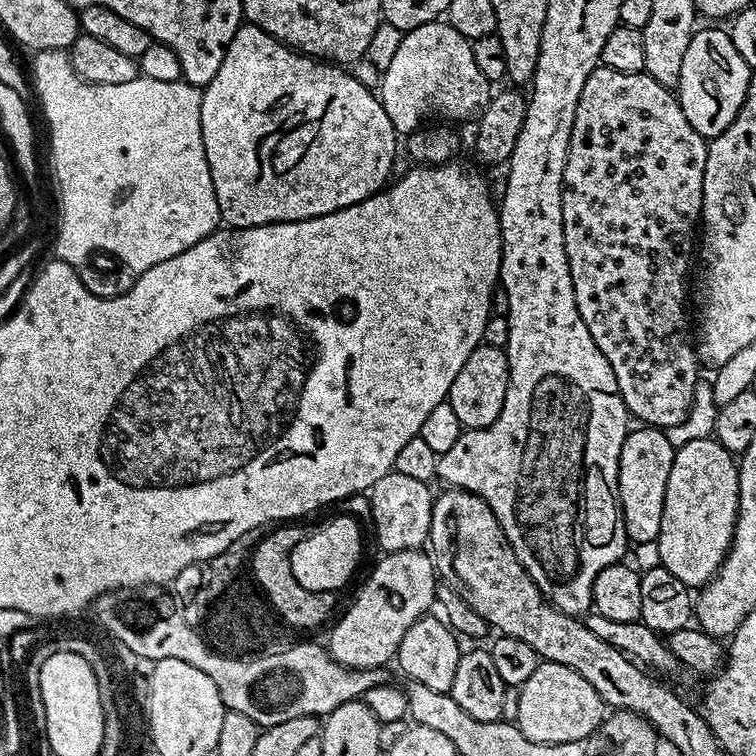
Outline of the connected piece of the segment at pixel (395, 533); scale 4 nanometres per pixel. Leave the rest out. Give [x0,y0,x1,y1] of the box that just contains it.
[370,471,434,554]

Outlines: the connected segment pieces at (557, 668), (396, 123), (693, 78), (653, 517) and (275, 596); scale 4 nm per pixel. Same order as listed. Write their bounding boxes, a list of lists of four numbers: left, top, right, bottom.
[[515,662,606,742],[378,22,493,134],[678,26,754,138],[616,426,676,545],[250,526,337,628]]

